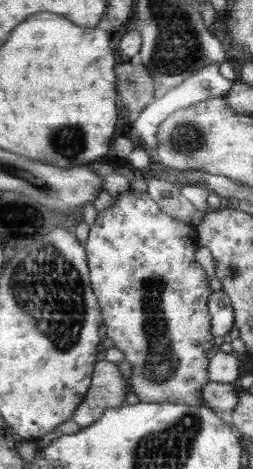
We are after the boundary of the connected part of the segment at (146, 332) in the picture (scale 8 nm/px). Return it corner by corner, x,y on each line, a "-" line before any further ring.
148,192
128,193
116,197
114,204
102,212
97,212
96,221
92,227
89,227
89,236
85,243
86,253
88,253
88,267
90,267
90,281
94,295
98,299
100,311
103,315
104,324
108,327
107,338
114,341
114,347
117,347
124,353
126,361
132,366
132,377
128,381
128,390
131,390
138,396
143,403
174,403
190,406
202,406
202,388
208,384
208,351
212,349
214,335
211,332
211,317
207,304
209,295
212,293
208,285
208,276
198,262
194,253
200,247
198,245
198,234
195,226
188,223
182,223
174,219
161,210
161,207
148,195

